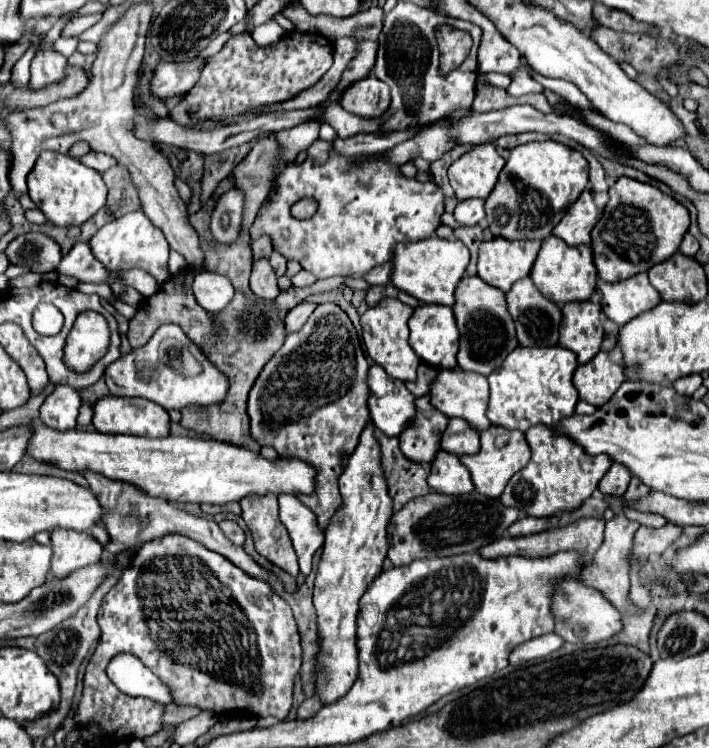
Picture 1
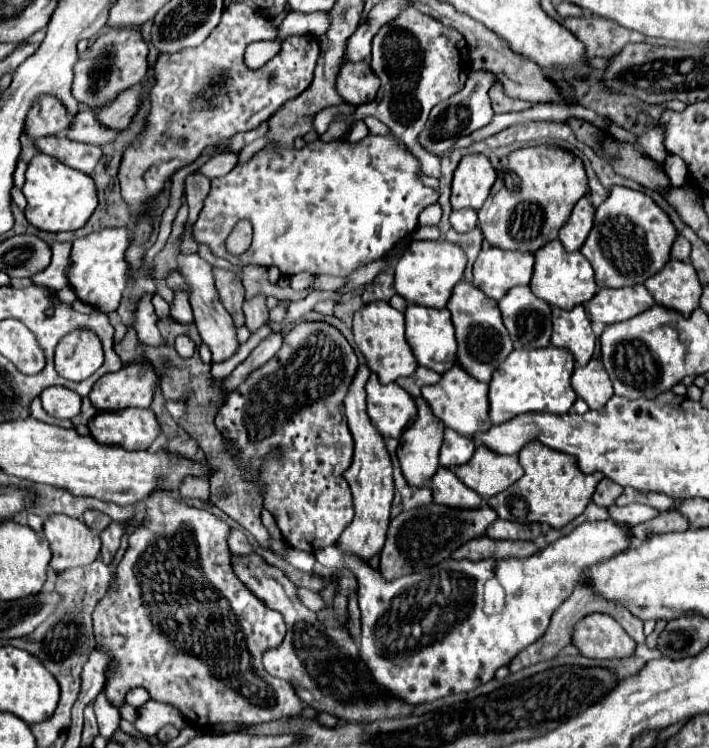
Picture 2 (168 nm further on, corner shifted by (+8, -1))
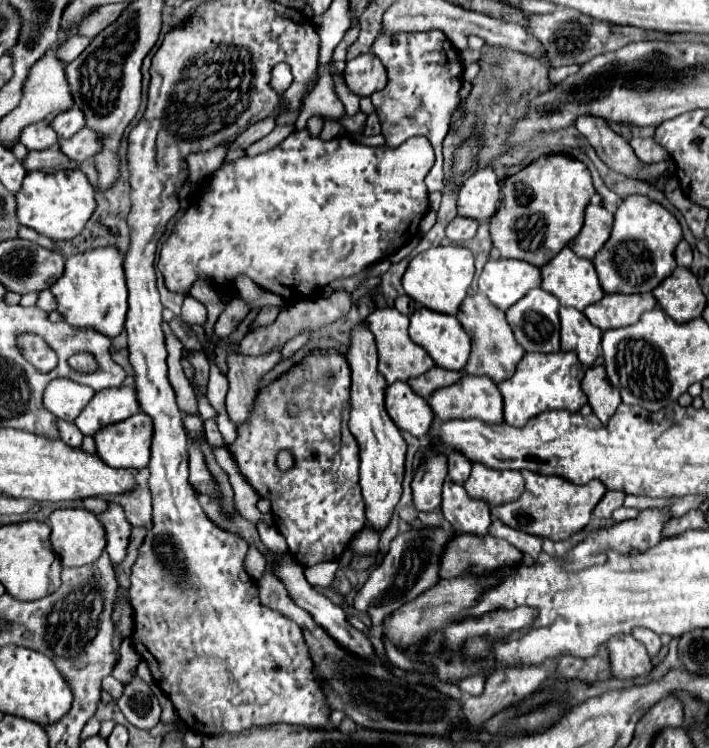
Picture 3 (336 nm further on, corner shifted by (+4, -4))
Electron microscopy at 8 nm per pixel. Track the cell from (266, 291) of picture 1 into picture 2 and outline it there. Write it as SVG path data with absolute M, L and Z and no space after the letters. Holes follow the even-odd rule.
M256 296L250 302L244 302L244 316L246 316L246 328L250 330L250 334L254 334L268 320L266 298Z

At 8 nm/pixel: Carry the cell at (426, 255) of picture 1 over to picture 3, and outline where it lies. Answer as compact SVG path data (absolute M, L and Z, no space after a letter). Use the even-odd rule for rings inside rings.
M448 245L448 247L432 247L428 251L418 253L404 277L402 277L402 285L406 295L410 295L418 305L424 305L432 311L442 311L442 313L458 313L458 307L462 305L468 287L472 283L474 277L474 255L460 245Z

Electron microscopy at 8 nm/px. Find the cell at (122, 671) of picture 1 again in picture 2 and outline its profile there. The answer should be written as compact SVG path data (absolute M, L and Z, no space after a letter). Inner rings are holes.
M134 688L134 690L128 690L126 692L126 704L140 706L140 704L144 704L148 700L150 700L150 694L144 688Z

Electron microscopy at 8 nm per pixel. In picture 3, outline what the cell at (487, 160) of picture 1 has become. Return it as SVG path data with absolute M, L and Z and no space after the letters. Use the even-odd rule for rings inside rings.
M490 167L474 171L458 189L458 215L470 219L490 219L498 207L498 177Z

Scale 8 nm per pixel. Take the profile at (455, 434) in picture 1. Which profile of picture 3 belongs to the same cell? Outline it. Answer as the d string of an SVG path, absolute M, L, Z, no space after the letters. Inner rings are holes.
M450 451L448 453L448 477L454 483L464 483L470 475L470 459L466 455L462 455L460 451Z

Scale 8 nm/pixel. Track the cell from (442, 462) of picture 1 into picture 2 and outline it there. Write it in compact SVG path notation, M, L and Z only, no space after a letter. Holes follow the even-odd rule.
M438 468L438 472L432 478L432 494L434 502L448 506L448 508L462 508L462 510L474 510L482 506L482 498L466 488L452 470Z

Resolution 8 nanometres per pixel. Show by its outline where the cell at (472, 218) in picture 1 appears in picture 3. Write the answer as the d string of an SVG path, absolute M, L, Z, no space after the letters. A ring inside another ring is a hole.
M454 217L450 221L450 225L446 227L446 235L454 243L462 243L462 241L472 239L476 235L476 231L478 231L478 221L468 219L468 217Z

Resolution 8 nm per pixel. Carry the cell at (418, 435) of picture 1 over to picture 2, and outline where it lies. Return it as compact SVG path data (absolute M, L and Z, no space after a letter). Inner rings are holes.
M422 396L416 398L416 406L418 406L418 418L400 438L398 460L400 460L402 474L404 474L406 482L414 488L424 488L440 466L438 454L440 454L440 446L442 446L442 440L444 440L444 428L446 426L430 412L430 406L426 404L426 400Z

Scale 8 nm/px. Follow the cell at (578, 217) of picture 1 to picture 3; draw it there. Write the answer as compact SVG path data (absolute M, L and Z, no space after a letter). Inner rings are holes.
M588 205L584 211L584 225L580 233L568 243L568 247L584 259L594 259L598 249L606 243L612 229L612 213L602 205Z

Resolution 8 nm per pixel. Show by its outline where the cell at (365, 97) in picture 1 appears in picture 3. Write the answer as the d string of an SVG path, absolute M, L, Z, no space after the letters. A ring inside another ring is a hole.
M374 53L358 55L346 63L344 81L358 97L370 97L386 87L386 69Z

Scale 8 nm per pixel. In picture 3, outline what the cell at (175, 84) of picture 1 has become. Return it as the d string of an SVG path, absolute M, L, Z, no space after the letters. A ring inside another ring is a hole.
M84 127L78 135L74 135L70 139L58 139L58 143L60 143L62 151L74 161L84 161L88 157L94 157L102 149L100 135L88 127Z

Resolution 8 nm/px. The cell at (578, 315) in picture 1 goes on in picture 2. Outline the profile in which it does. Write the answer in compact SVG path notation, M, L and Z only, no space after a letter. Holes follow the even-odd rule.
M582 306L572 310L554 308L552 310L552 346L566 348L574 354L574 360L578 366L586 366L592 358L596 334L592 332L590 318Z

